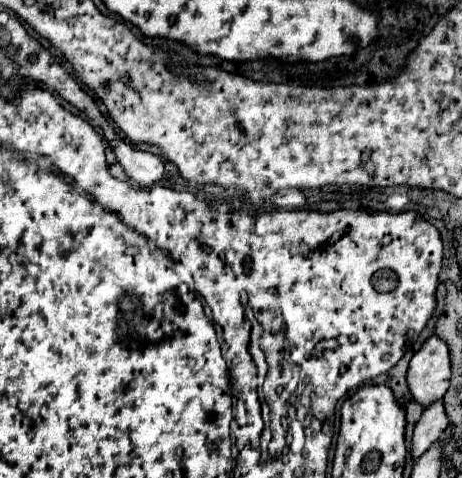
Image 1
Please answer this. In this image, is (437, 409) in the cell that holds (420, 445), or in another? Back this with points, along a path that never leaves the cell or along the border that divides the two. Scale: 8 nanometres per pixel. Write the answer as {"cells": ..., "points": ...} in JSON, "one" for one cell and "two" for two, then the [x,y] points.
{"cells":"one","points":[[425,427]]}

